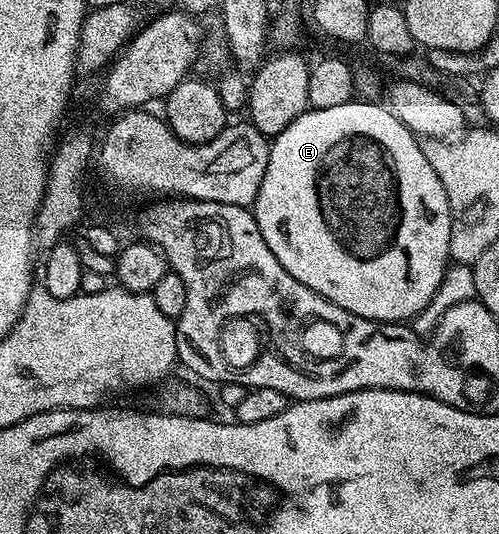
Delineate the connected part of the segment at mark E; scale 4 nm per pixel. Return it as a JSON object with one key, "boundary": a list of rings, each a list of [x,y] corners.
{"boundary":[[[355,99],[340,107],[327,109],[307,108],[278,137],[270,141],[268,167],[264,171],[264,179],[260,183],[260,191],[256,195],[252,212],[260,227],[260,235],[264,235],[264,243],[268,243],[268,251],[280,259],[280,267],[292,275],[304,287],[316,291],[324,299],[336,303],[336,307],[344,307],[352,315],[360,315],[369,321],[385,321],[387,323],[406,323],[418,316],[428,307],[428,303],[442,286],[450,259],[450,204],[444,191],[444,183],[440,183],[440,175],[432,171],[432,163],[424,159],[419,138],[396,115],[390,112],[385,104],[374,105],[370,99]]]}

